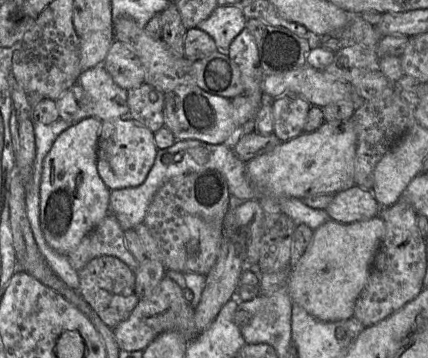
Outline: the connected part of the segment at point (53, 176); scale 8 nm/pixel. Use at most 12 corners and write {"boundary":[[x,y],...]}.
{"boundary":[[102,121],[64,130],[43,161],[40,226],[68,255],[109,213]]}

